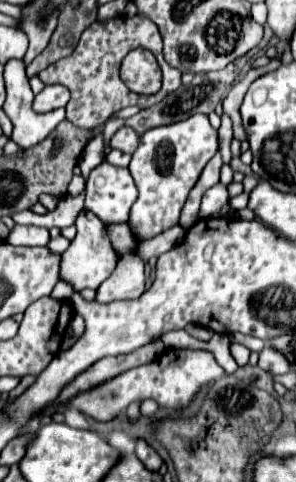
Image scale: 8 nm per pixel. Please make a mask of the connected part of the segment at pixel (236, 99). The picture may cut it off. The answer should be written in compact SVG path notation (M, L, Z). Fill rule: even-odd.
M254 68L254 70L248 70L248 74L228 92L228 96L224 98L224 112L232 118L234 122L234 138L238 140L246 140L246 132L244 132L244 126L242 126L242 118L240 118L240 104L242 104L242 98L248 90L248 86L260 78L262 74L266 74L268 70L274 70L274 68Z

